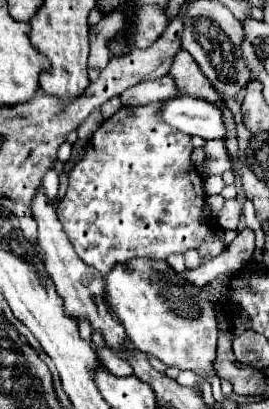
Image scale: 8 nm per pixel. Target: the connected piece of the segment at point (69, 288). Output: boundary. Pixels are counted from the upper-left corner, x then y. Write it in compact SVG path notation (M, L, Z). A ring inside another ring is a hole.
M39 189L37 197L33 199L33 217L39 225L39 243L37 243L37 251L43 253L43 263L47 273L51 275L51 279L55 281L57 293L65 299L65 311L77 319L89 317L93 329L99 329L105 337L105 343L109 345L109 349L113 351L121 351L121 349L131 349L133 345L129 343L125 329L121 327L121 323L117 323L117 317L109 313L109 307L103 303L105 301L105 281L103 275L99 271L93 271L93 267L85 265L77 253L73 251L73 245L69 243L61 221L57 219L57 211L53 209L51 201L47 201L43 189Z

